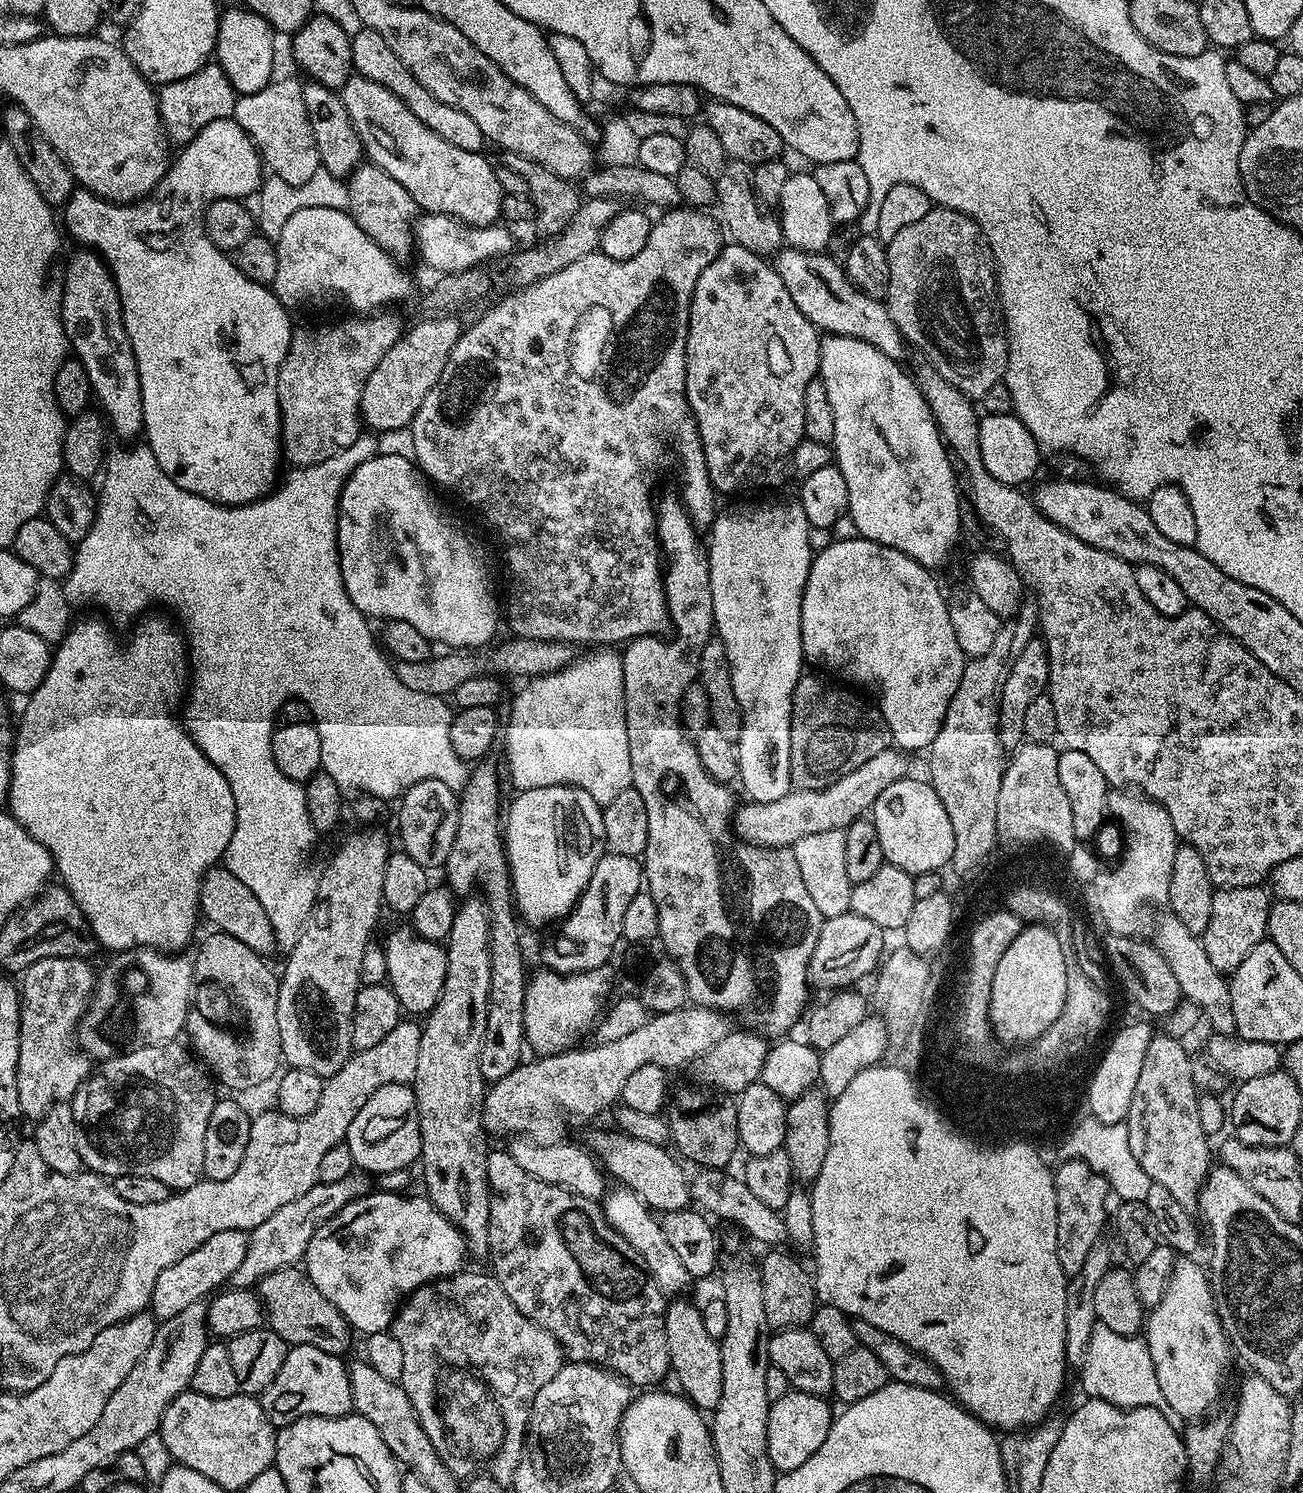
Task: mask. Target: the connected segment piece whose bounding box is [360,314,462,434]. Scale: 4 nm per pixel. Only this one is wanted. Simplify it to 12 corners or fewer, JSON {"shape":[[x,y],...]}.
{"shape":[[432,314],[386,350],[360,399],[365,429],[407,429],[462,324]]}

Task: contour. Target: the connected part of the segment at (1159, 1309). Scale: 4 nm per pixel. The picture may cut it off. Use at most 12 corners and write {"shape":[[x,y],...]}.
{"shape":[[1177,1259],[1142,1329],[1181,1421],[1207,1417],[1234,1349],[1203,1263]]}

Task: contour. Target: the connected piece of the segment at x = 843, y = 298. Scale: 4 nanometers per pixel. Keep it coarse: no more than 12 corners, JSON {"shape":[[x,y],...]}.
{"shape":[[787,246],[776,273],[821,333],[903,361],[887,303],[843,263]]}

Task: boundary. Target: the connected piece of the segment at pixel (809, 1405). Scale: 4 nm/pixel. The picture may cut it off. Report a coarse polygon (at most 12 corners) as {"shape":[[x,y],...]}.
{"shape":[[789,1390],[771,1401],[766,1450],[777,1473],[826,1442],[834,1411]]}

